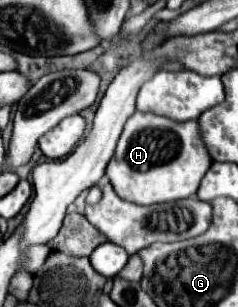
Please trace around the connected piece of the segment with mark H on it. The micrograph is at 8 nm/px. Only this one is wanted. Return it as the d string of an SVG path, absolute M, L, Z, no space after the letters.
M136 111L124 125L106 175L122 199L138 205L154 205L196 195L210 165L212 157L206 153L198 121L178 123L168 117Z

